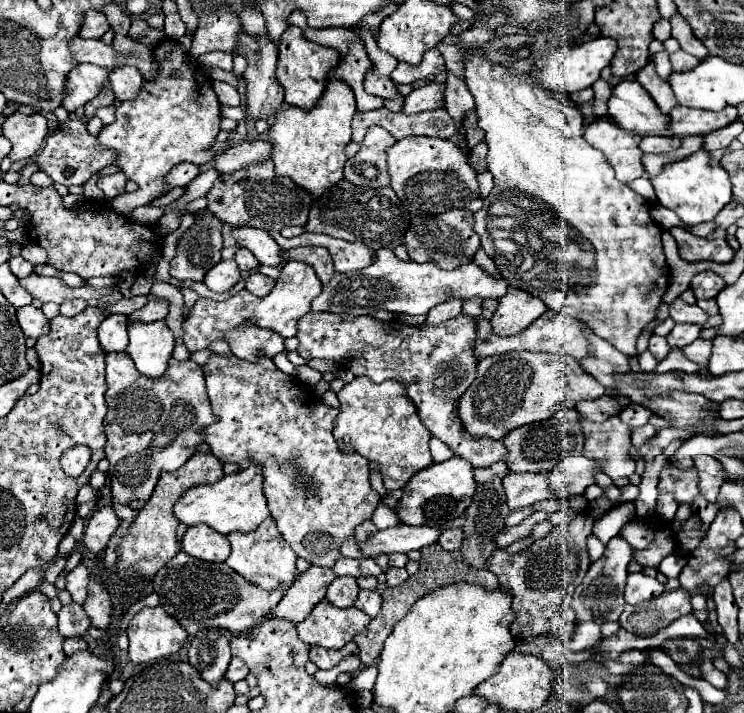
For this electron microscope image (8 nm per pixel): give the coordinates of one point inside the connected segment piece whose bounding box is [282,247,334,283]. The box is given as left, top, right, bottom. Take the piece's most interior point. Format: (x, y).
(317, 257)

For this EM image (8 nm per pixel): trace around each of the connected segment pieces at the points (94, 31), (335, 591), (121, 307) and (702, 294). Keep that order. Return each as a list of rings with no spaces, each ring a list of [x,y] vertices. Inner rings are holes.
[[[88,11],[80,29],[80,37],[84,39],[100,39],[106,31],[110,31],[110,23],[102,11]]]
[[[336,577],[336,581],[332,581],[328,585],[328,593],[326,593],[326,599],[330,603],[334,603],[334,607],[340,607],[340,609],[346,609],[346,607],[352,607],[356,597],[358,597],[358,585],[356,585],[356,579],[354,577]]]
[[[135,296],[133,299],[125,299],[115,302],[115,303],[104,303],[102,301],[98,301],[99,307],[107,309],[110,314],[124,314],[129,316],[134,311],[142,308],[144,305],[148,303],[147,296]]]
[[[700,271],[694,275],[690,287],[694,291],[694,297],[696,299],[710,299],[710,297],[716,297],[722,289],[724,289],[724,281],[712,273],[712,271]]]

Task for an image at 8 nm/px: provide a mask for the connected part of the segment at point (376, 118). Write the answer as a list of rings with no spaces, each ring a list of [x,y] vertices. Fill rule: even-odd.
[[[376,109],[366,113],[356,113],[352,119],[352,141],[362,143],[368,127],[380,125],[390,131],[396,139],[404,139],[408,135],[428,135],[440,139],[452,139],[458,135],[458,127],[446,109],[422,111],[416,115],[392,113],[388,109]]]

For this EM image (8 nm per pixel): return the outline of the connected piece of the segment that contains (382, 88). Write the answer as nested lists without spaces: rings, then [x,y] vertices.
[[[372,65],[368,69],[366,79],[364,79],[364,89],[366,89],[366,93],[378,95],[382,99],[398,99],[400,97],[396,83],[390,77],[380,77],[376,73],[376,65]]]

